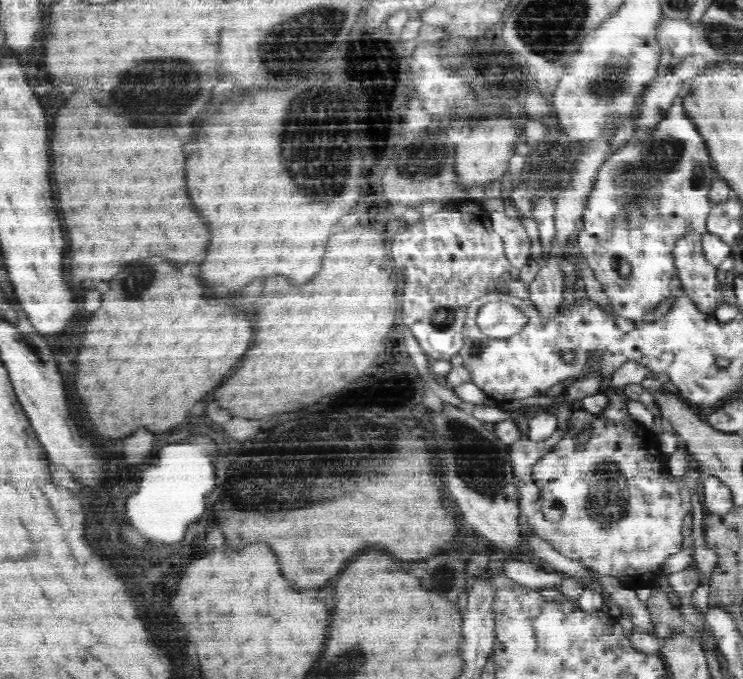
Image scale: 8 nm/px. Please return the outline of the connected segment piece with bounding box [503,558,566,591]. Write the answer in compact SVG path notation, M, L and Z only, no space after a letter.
M512 558L505 564L504 574L515 583L540 591L544 588L559 587L565 577L562 571L534 568L529 562Z

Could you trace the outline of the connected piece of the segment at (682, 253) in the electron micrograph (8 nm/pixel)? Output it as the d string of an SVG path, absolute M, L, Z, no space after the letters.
M686 229L674 241L671 255L681 294L685 294L702 312L714 313L719 304L725 301L727 290L716 280L717 267L704 254L701 232L698 229Z

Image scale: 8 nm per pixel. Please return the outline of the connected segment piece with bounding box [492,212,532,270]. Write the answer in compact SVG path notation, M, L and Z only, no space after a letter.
M494 212L492 214L492 224L496 234L502 236L504 240L504 252L512 268L524 268L530 260L530 238L526 233L526 228L520 218L508 216L504 212Z

